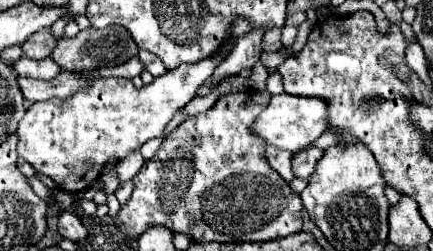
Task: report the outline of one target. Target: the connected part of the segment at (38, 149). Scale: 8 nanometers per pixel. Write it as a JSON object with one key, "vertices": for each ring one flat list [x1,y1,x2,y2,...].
{"vertices":[[247,19,233,21,233,39,213,59,193,65,181,65,155,77,153,83,137,89,129,79,99,77,93,79,85,91,77,91,69,99,49,99,43,103,31,103,25,117,19,121,19,145,17,153,37,171,57,183,67,193,79,193,89,189,103,173,103,167,111,161,123,161,129,153,139,151,143,143,165,135,167,123,183,109,197,93,197,87,213,75,215,67,225,59,229,47,237,43,241,35,249,31]]}

